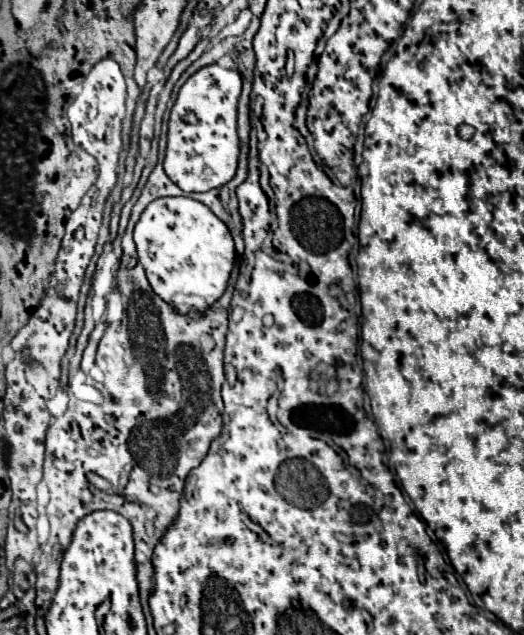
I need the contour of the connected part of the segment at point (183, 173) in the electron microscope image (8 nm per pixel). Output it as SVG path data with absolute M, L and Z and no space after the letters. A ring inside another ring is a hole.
M218 64L204 66L180 88L168 120L164 172L184 192L208 192L212 188L224 186L234 176L240 142L236 111L240 90L240 74Z

